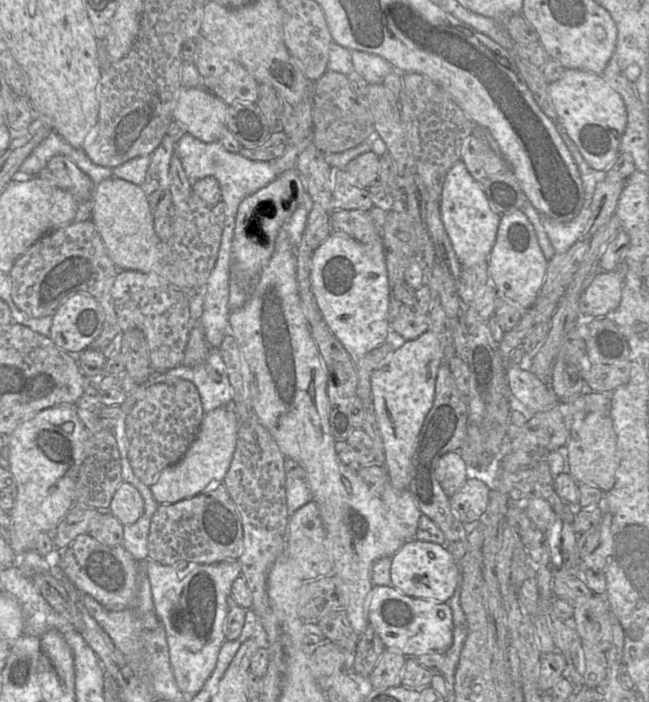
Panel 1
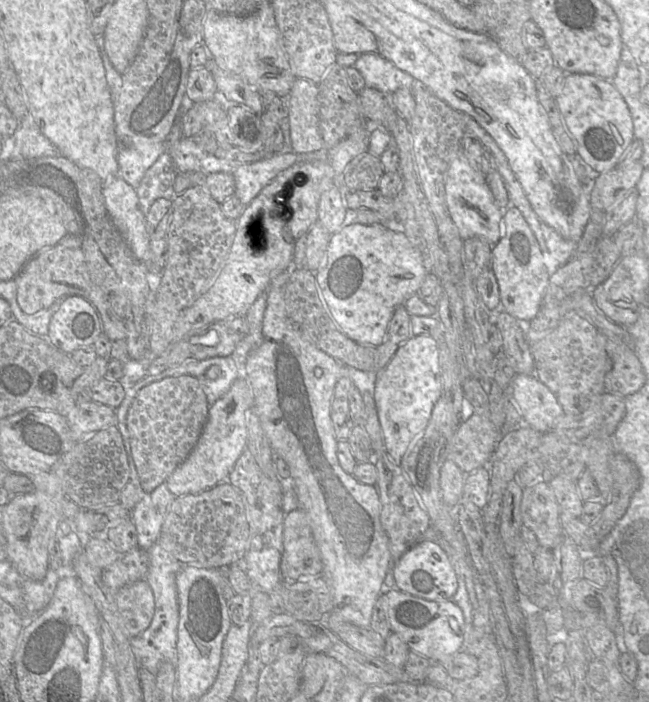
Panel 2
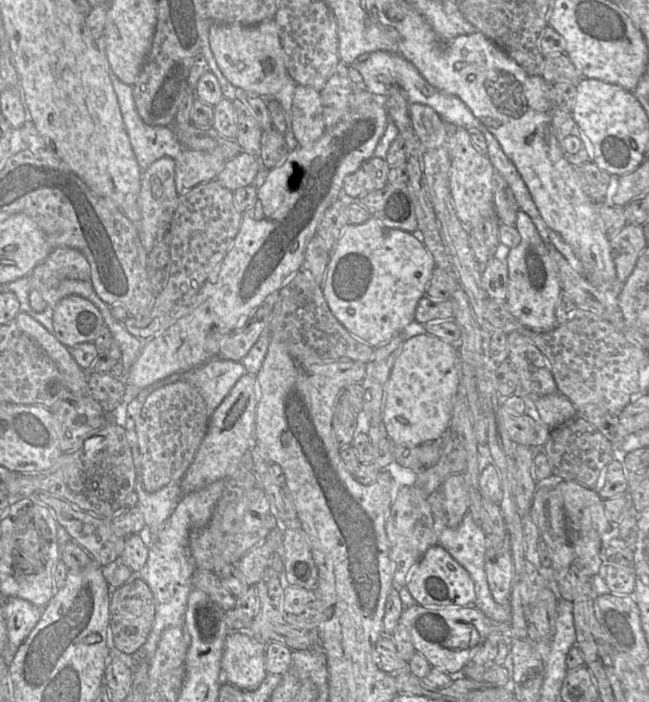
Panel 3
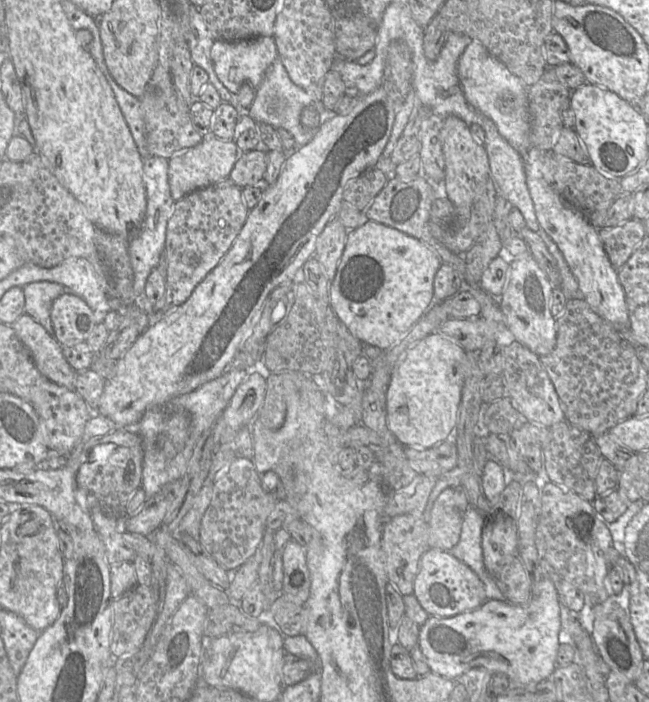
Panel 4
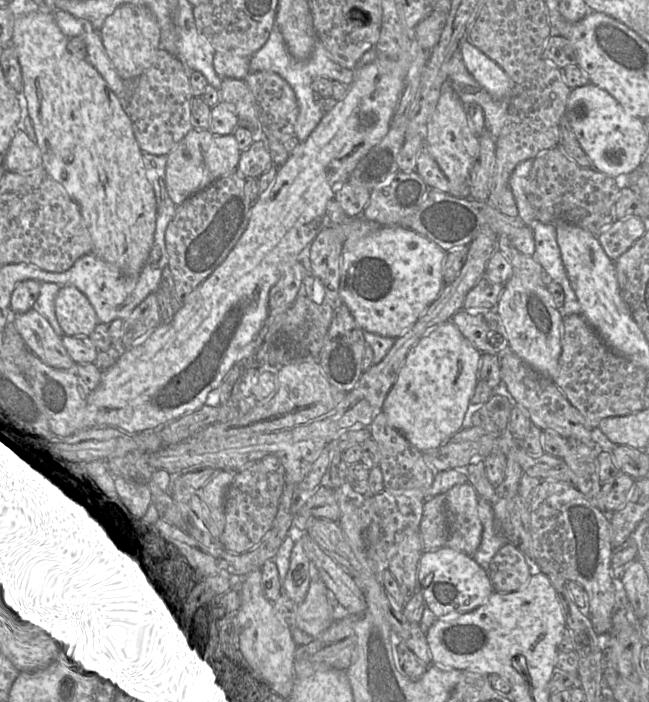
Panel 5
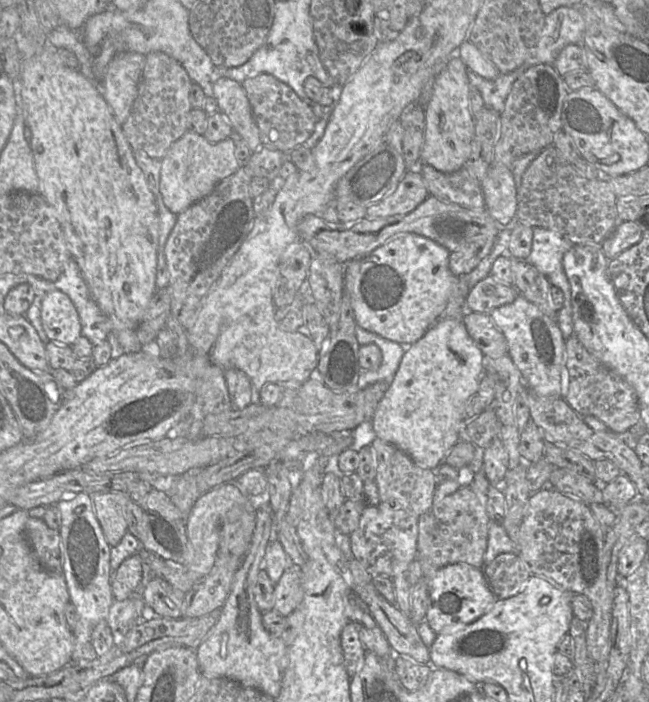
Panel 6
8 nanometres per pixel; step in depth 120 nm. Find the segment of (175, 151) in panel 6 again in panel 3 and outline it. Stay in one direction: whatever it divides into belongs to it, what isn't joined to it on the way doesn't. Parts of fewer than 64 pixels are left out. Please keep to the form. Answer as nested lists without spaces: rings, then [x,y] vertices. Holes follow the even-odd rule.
[[[183,149],[174,160],[179,196],[201,183],[216,179],[227,161],[222,154],[190,149]]]

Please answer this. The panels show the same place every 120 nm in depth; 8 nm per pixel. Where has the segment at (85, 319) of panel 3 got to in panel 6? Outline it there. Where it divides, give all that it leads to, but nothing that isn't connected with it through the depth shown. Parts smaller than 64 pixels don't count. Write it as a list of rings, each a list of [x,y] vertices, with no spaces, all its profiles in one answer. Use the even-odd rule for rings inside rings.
[[[60,290],[48,292],[41,305],[41,322],[50,341],[72,346],[81,336],[79,314],[70,297]]]

